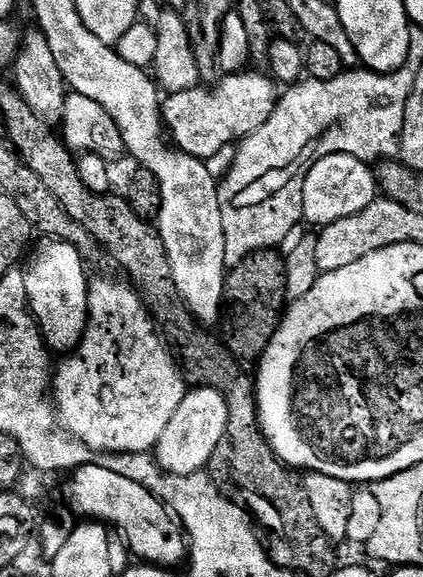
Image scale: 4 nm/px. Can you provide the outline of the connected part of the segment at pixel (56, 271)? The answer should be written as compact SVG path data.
M44 238L36 248L28 266L24 279L28 306L36 318L45 345L51 351L66 354L75 351L88 323L88 275L86 264L80 253L69 242L60 239Z

